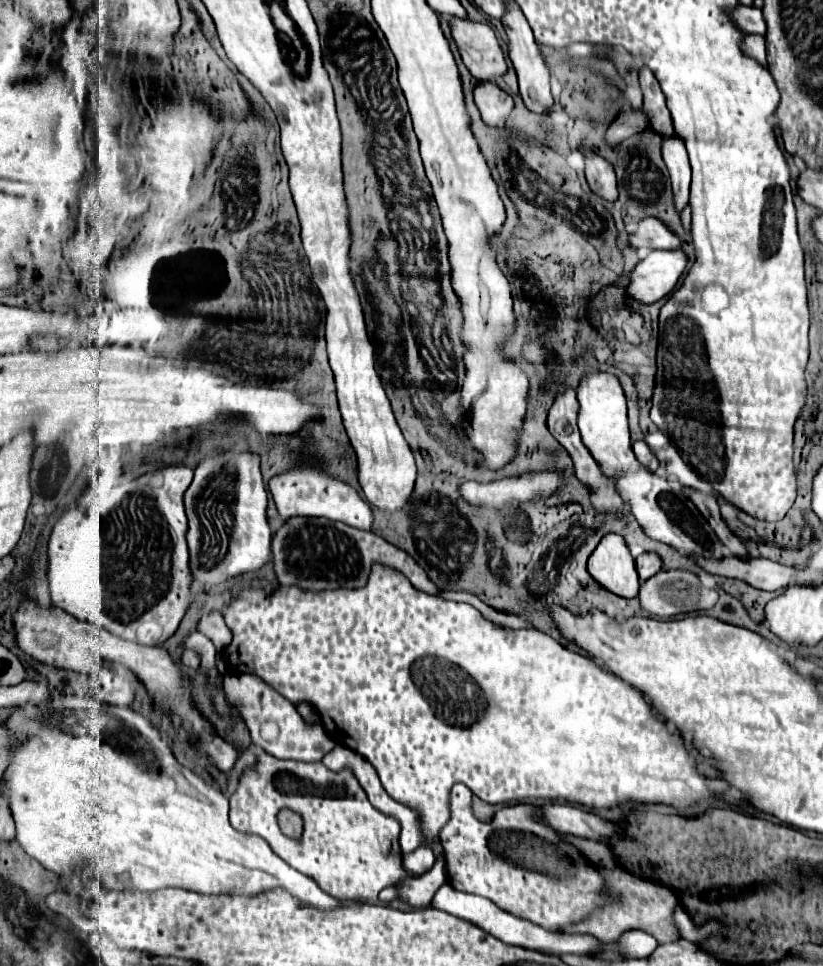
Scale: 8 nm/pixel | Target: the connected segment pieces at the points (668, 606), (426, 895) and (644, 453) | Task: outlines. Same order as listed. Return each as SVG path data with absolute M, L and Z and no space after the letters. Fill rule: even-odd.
M675 569L675 571L659 571L651 579L647 579L641 585L639 599L641 599L641 607L645 611L649 611L655 617L667 619L667 617L673 617L673 615L679 615L679 613L711 609L717 603L717 591L703 587L695 573L685 571L685 569Z
M439 857L431 871L427 871L425 875L419 875L415 881L409 881L409 877L403 879L403 883L395 885L395 889L403 903L407 903L411 907L427 907L431 903L435 891L443 883L447 883L445 863L443 863L443 857Z
M635 441L633 451L635 451L635 457L639 459L639 463L643 463L649 471L655 471L659 467L657 457L651 453L651 449L649 449L649 445L645 441Z

